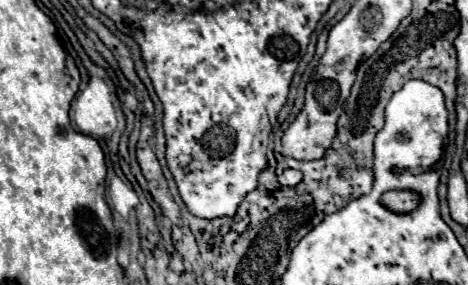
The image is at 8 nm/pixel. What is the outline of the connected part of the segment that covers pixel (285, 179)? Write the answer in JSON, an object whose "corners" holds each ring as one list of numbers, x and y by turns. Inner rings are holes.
{"corners":[[286,169,282,175,278,175,278,181,280,185,286,185,286,187,294,187,302,181,302,173,296,171,296,169]]}

